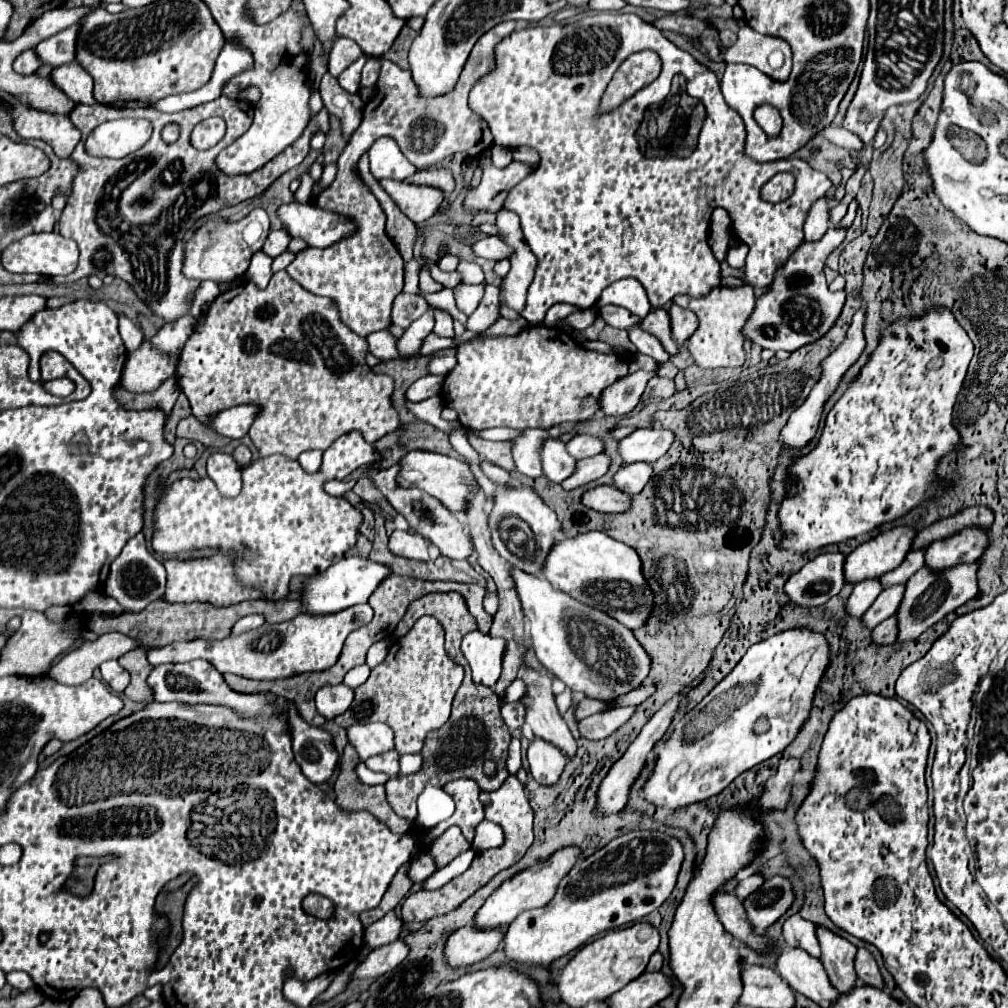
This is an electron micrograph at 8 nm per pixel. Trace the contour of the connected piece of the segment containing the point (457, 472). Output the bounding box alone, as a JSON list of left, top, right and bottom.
[396,450,476,512]

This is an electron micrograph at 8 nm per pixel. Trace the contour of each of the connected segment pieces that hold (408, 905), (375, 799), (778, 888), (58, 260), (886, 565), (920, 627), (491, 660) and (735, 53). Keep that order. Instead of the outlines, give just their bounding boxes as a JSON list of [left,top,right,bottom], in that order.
[[402,776,534,922],[334,744,410,834],[744,876,792,934],[2,232,78,276],[844,528,914,584],[896,562,978,644],[462,630,504,686],[724,26,792,82]]

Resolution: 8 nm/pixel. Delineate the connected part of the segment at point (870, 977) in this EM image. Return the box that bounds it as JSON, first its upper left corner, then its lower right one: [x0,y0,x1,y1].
[854,948,884,988]

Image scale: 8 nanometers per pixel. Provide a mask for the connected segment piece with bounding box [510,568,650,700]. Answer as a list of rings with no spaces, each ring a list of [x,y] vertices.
[[[510,568],[510,576],[522,600],[524,616],[530,622],[532,646],[538,660],[570,690],[596,700],[612,700],[642,684],[650,670],[650,658],[634,638],[632,630],[604,612],[552,588],[542,576],[532,576],[518,568]]]

